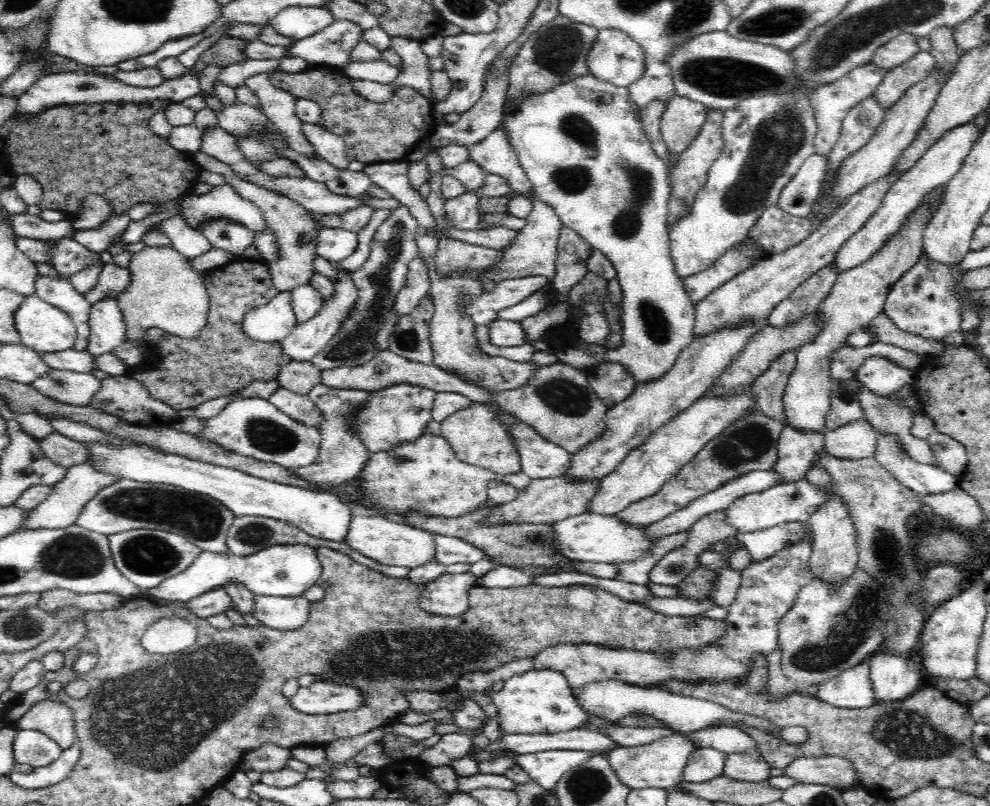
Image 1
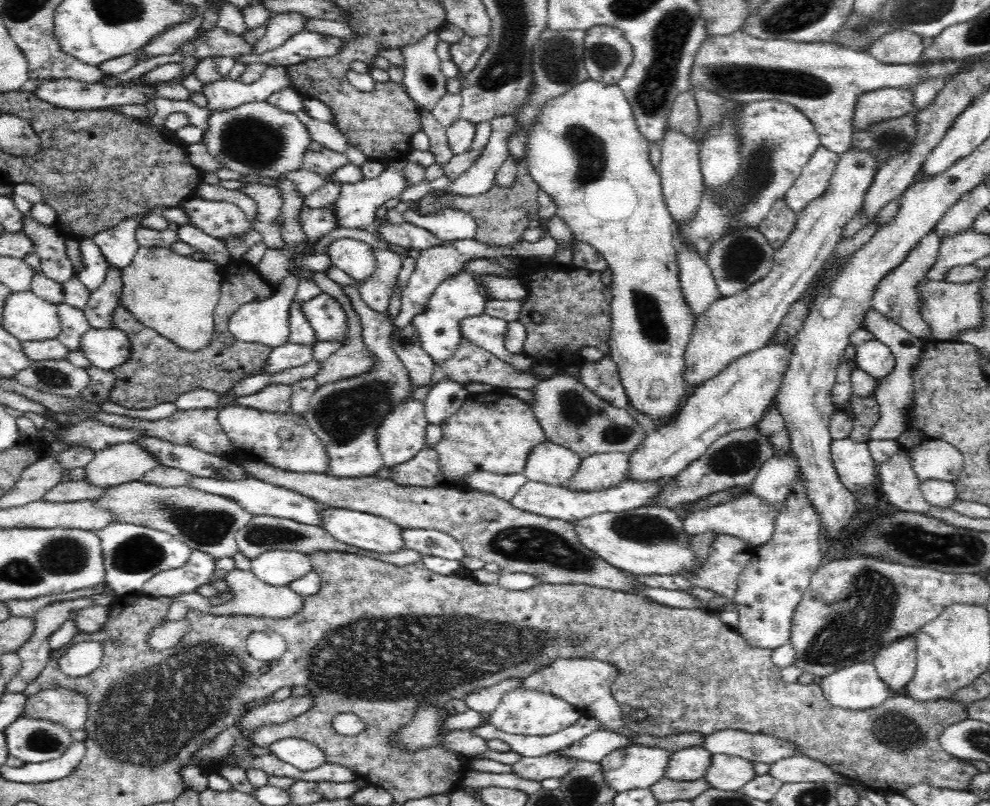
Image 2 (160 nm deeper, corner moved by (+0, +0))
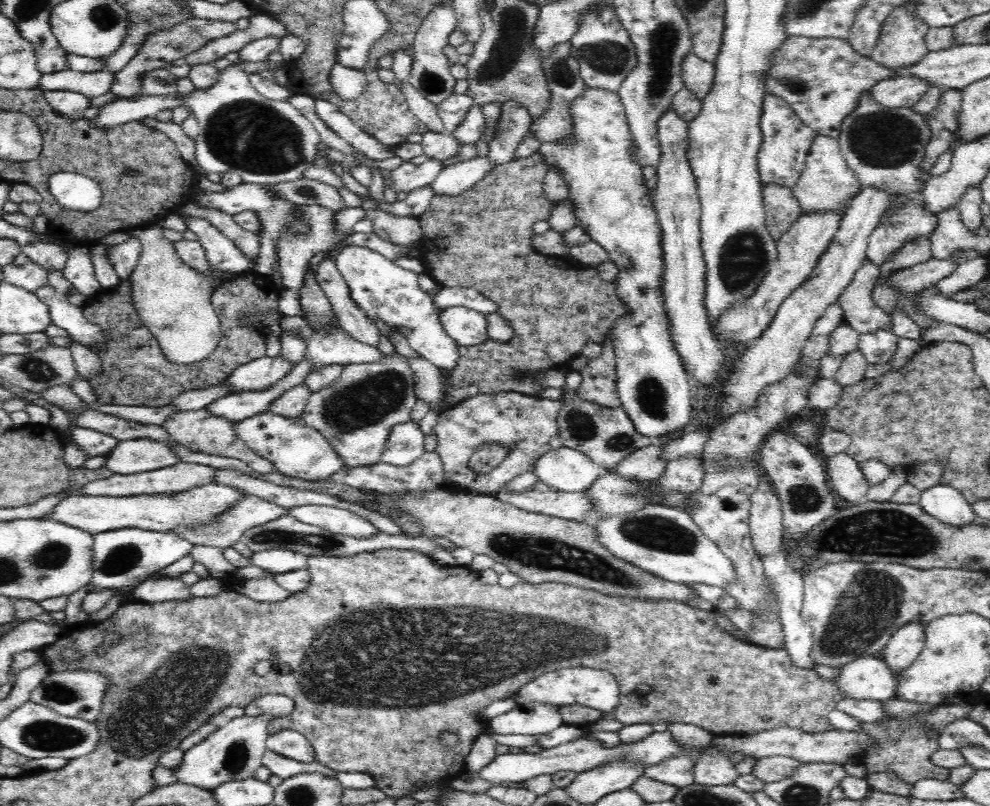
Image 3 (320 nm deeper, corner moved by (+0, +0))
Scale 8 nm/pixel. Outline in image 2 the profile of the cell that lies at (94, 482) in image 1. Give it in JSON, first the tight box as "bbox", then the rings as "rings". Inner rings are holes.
{"bbox":[84,442,160,488],"rings":[[[121,442],[108,446],[108,448],[99,450],[94,458],[84,467],[86,476],[92,485],[98,487],[112,488],[127,482],[141,480],[146,472],[154,470],[160,465],[156,456],[150,455],[150,451],[142,448],[142,445],[132,442]]]}

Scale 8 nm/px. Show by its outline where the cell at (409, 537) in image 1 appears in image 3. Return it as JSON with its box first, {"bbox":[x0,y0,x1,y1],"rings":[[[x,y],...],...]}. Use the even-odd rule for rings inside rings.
{"bbox":[287,504,377,539],"rings":[[[305,504],[287,509],[287,514],[294,518],[336,534],[358,537],[364,539],[377,533],[377,526],[357,515],[349,506],[343,505],[336,508]]]}

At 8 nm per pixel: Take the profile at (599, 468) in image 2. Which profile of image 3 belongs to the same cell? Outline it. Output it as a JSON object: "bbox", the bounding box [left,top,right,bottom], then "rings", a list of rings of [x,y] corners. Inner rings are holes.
{"bbox":[610,445,668,481],"rings":[[[650,445],[629,454],[610,473],[636,479],[637,481],[658,480],[666,470],[668,462],[662,459],[664,447]]]}

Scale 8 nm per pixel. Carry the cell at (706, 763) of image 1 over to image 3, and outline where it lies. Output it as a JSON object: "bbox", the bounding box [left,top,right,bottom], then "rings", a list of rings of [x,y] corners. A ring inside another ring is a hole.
{"bbox":[643,754,695,787],"rings":[[[676,754],[660,764],[647,766],[643,770],[643,775],[672,786],[685,787],[694,783],[695,762],[689,754]]]}

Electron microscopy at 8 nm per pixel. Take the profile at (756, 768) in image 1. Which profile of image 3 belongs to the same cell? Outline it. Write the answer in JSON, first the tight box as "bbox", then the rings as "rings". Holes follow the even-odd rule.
{"bbox":[694,752,738,786],"rings":[[[708,752],[695,762],[694,783],[704,786],[734,785],[738,772],[736,762],[722,752]]]}

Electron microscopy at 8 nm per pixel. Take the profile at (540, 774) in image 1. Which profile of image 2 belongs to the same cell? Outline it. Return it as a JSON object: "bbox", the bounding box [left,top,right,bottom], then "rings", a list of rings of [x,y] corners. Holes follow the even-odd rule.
{"bbox":[556,730,630,763],"rings":[[[596,730],[590,736],[582,738],[556,753],[562,757],[574,757],[580,761],[599,763],[608,753],[625,748],[629,744],[630,739],[617,732]]]}

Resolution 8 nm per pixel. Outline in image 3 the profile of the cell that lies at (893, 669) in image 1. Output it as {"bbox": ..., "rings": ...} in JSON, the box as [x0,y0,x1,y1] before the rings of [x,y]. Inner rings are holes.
{"bbox":[881,622,925,676],"rings":[[[922,622],[904,624],[900,630],[896,630],[888,645],[881,651],[881,658],[896,676],[917,660],[924,649],[925,626]]]}

